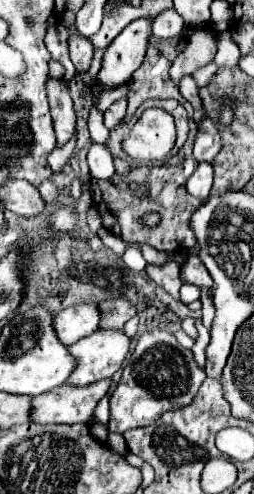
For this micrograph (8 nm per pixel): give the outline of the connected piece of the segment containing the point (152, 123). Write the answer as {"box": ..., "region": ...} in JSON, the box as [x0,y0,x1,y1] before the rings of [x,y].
{"box":[124,108,174,162],"region":[[[150,108],[140,116],[130,136],[124,140],[124,152],[138,162],[154,162],[170,154],[174,140],[174,118],[164,110]]]}

